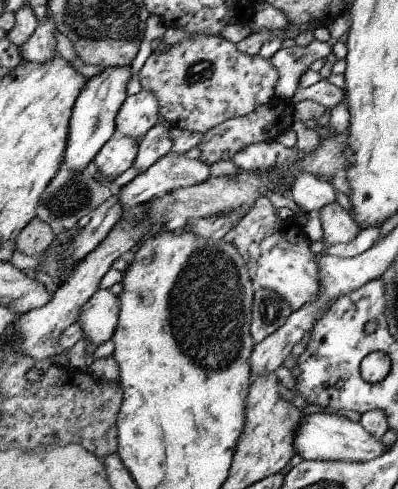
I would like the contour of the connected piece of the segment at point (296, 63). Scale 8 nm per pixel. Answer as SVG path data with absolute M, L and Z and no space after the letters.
M316 39L304 47L292 46L275 52L268 62L277 72L277 83L273 90L273 98L283 100L285 104L291 103L291 96L298 88L301 74L307 70L312 62L327 57L332 53L332 47Z

